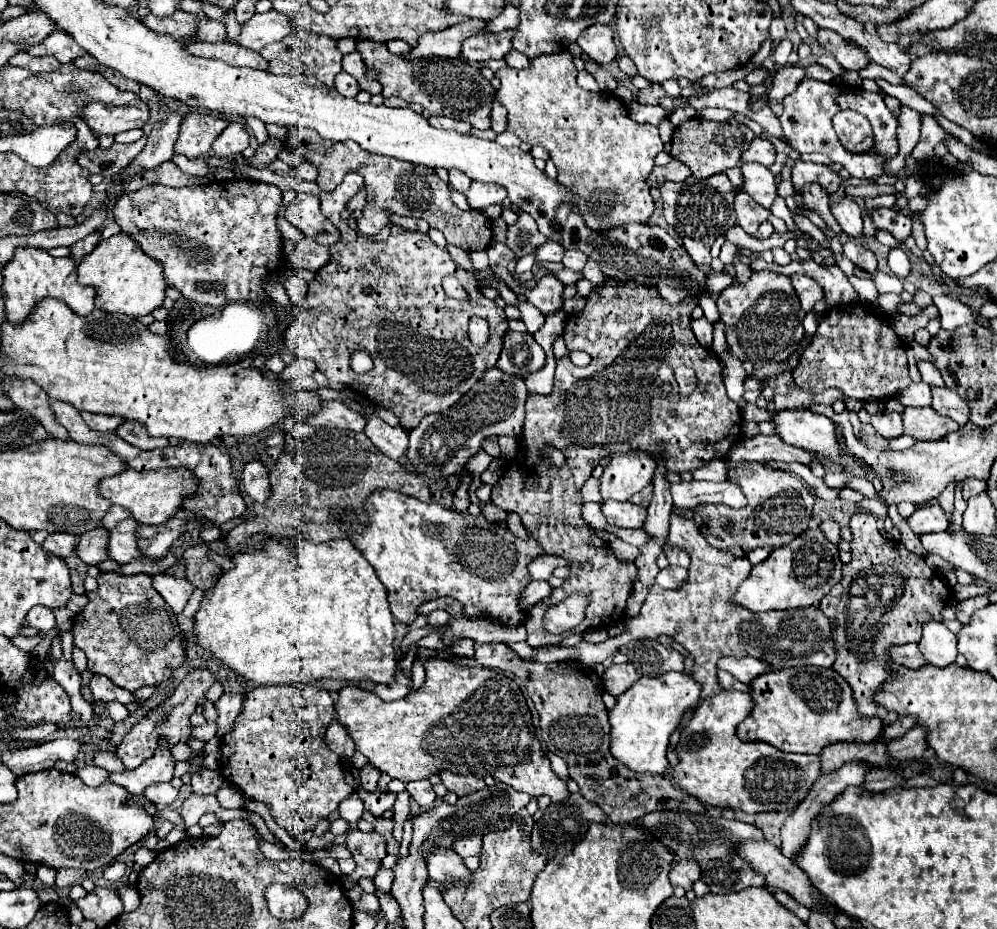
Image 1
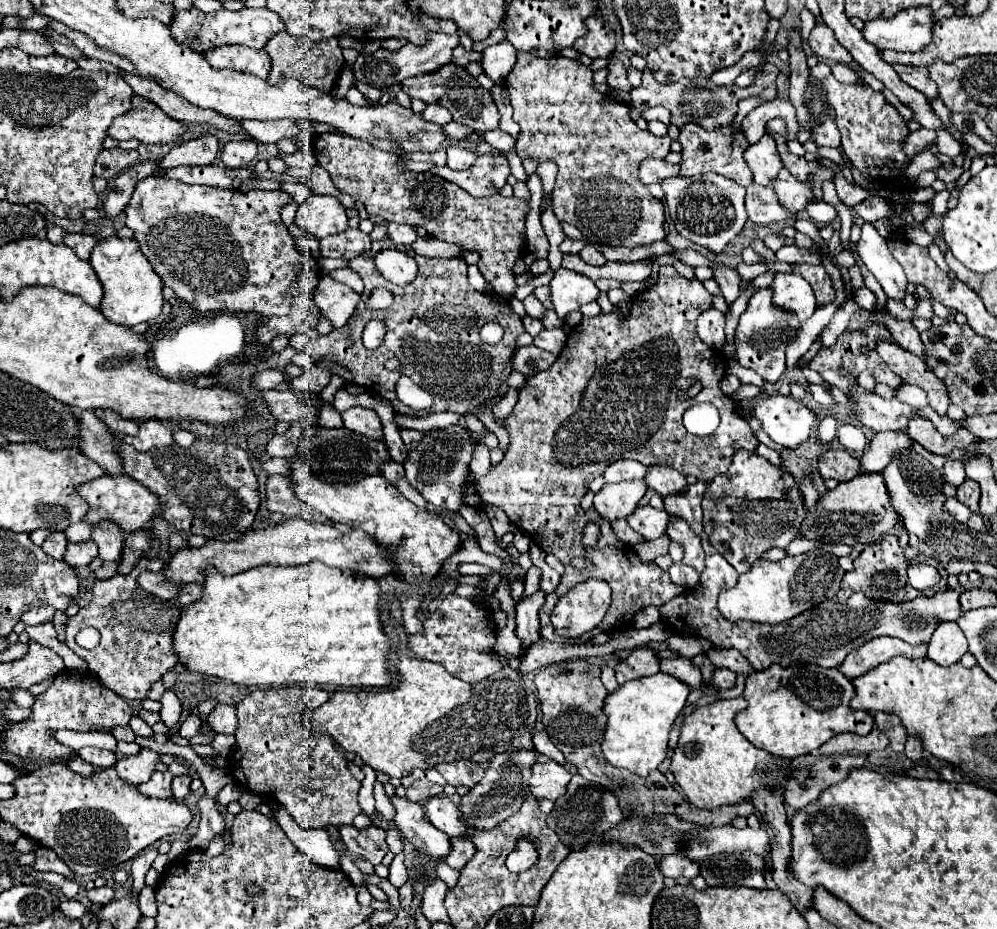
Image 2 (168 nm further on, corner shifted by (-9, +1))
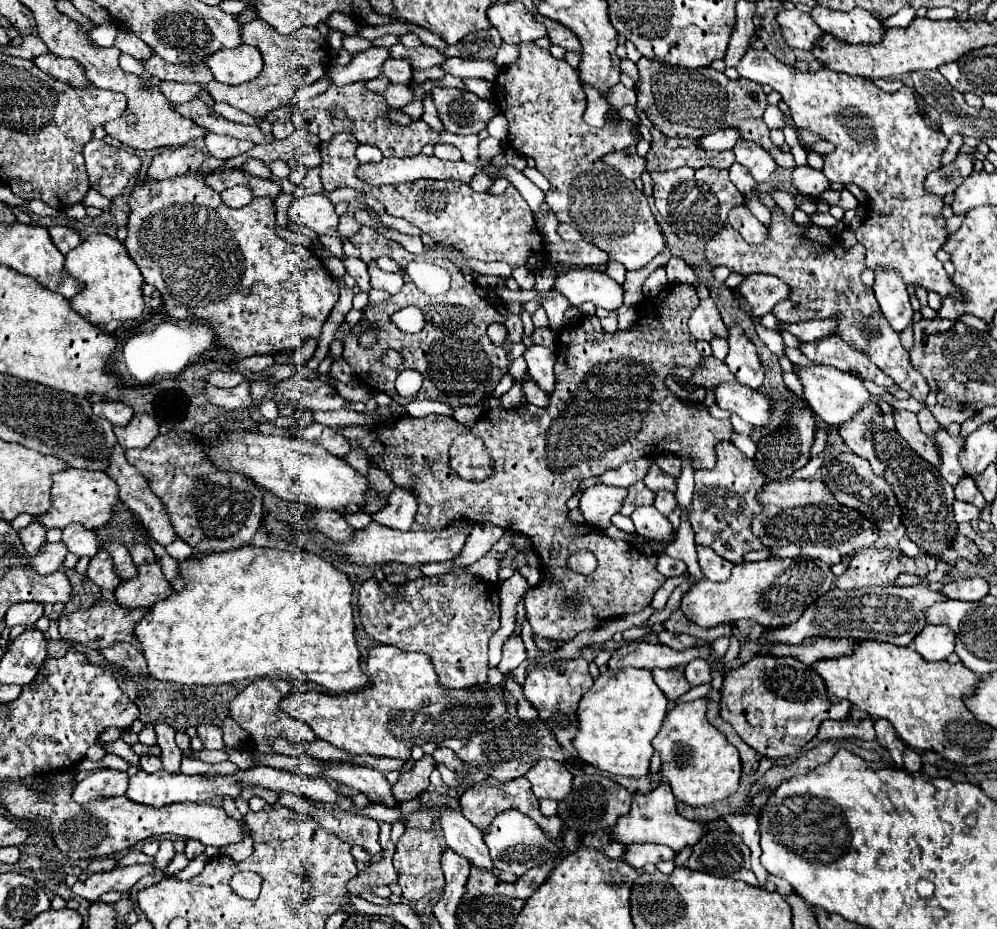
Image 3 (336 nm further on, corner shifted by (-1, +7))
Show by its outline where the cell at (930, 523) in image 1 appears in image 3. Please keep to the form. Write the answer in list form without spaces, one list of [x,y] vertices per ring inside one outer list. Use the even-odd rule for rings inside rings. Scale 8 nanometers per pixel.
[[[955,501],[953,511],[955,511],[955,521],[957,523],[975,523],[981,517],[981,509],[977,509],[975,505],[963,503],[963,501]]]

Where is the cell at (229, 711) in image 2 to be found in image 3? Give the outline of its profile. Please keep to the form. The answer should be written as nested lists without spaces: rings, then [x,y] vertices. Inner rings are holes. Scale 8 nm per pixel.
[[[201,725],[197,727],[197,735],[203,741],[203,749],[223,749],[221,729],[215,725]]]

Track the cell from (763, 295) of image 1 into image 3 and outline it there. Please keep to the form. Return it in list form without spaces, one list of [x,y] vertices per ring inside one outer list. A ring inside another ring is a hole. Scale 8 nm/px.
[[[739,325],[729,329],[729,355],[725,363],[739,383],[749,385],[751,389],[761,387],[765,369],[759,361],[755,345],[741,333]]]

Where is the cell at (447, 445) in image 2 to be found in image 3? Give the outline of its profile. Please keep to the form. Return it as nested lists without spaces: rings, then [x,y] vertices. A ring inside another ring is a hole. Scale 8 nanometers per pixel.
[[[395,489],[389,497],[387,507],[371,515],[371,519],[383,527],[409,531],[415,519],[415,511],[417,511],[417,501],[415,497],[411,497],[411,491]]]

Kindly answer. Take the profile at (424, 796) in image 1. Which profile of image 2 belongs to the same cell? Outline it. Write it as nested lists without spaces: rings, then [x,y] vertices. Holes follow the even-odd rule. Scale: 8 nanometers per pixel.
[[[435,795],[435,797],[431,797],[425,803],[425,809],[427,809],[427,819],[437,829],[441,829],[443,833],[447,833],[449,837],[459,837],[459,835],[467,833],[467,827],[461,821],[459,809],[457,809],[457,805],[449,797]]]

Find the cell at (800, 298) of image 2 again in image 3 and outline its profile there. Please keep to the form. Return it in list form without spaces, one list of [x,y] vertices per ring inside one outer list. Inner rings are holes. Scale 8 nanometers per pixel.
[[[747,275],[735,289],[737,297],[745,299],[753,311],[755,317],[763,317],[765,313],[771,313],[771,309],[787,299],[787,285],[779,279],[779,277],[771,277],[771,275]]]

